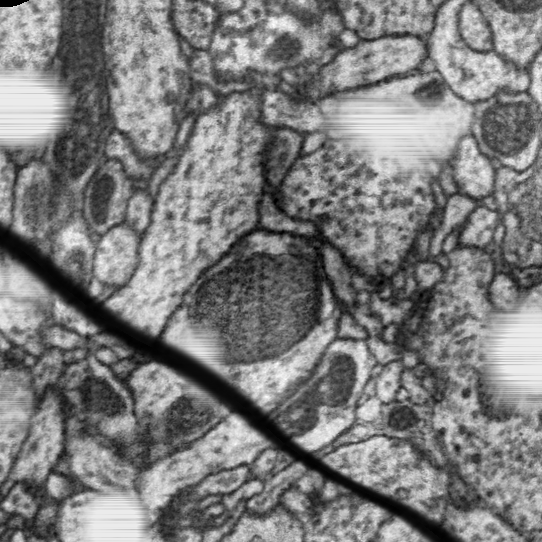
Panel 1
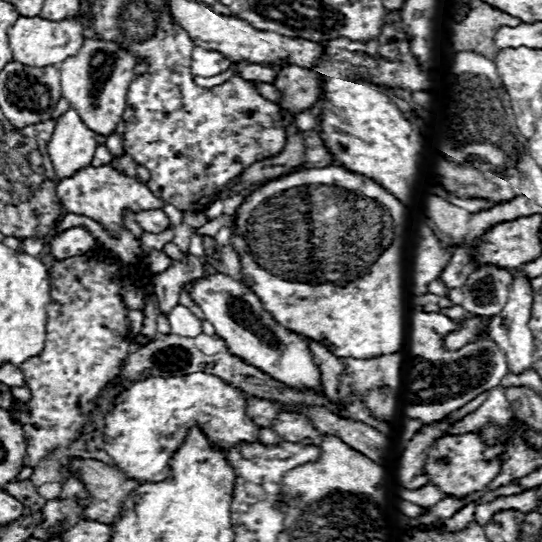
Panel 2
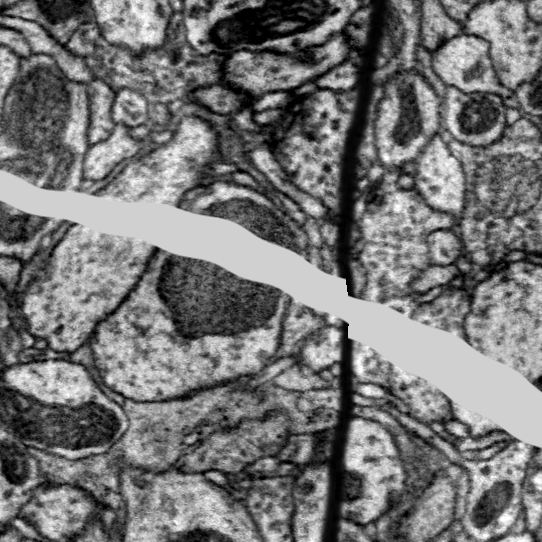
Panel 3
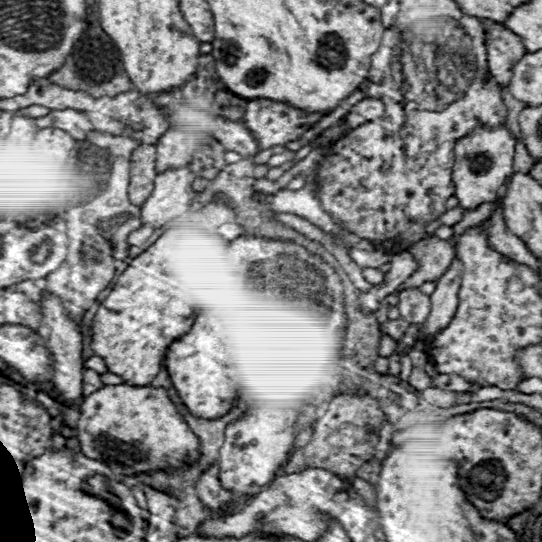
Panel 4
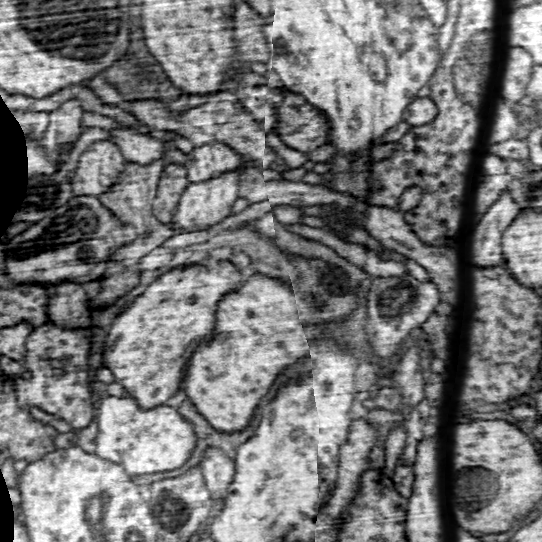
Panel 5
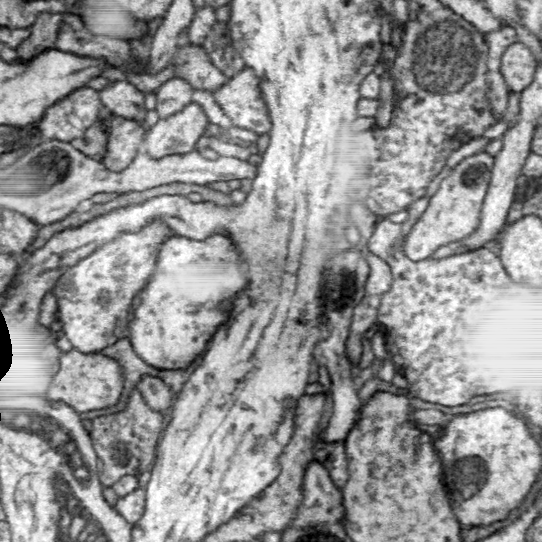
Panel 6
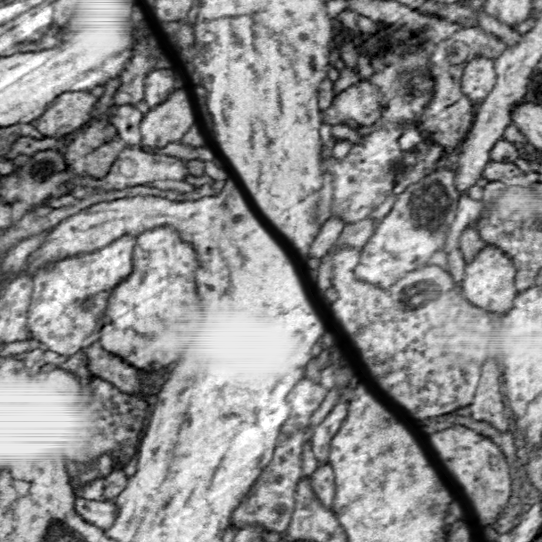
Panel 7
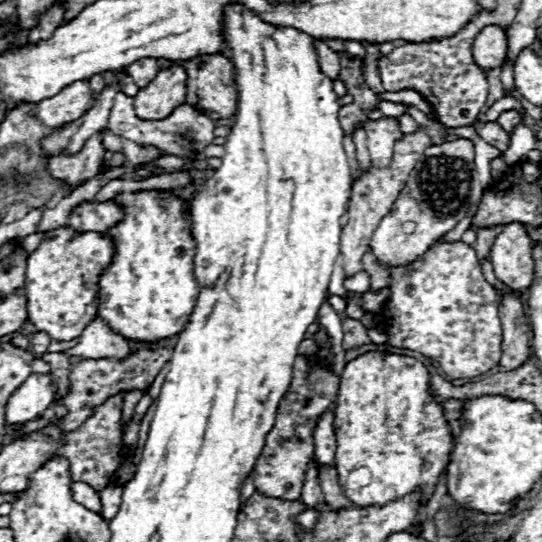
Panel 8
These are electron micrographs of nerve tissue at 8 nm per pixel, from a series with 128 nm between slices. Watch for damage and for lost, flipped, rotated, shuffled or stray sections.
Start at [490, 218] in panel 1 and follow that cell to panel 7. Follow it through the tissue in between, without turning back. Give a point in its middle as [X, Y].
[415, 348]

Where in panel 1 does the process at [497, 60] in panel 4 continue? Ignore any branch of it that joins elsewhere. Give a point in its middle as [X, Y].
[473, 29]

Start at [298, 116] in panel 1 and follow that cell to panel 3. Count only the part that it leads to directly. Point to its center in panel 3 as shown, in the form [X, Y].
[164, 76]

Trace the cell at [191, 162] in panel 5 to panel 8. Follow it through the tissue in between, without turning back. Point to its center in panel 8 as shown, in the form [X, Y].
[144, 72]

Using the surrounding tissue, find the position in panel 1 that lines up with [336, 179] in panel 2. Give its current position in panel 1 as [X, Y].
[239, 253]

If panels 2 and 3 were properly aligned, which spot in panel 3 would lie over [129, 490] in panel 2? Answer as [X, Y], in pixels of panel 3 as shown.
[359, 534]

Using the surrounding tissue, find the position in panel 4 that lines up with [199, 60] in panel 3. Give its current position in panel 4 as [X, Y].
[240, 102]

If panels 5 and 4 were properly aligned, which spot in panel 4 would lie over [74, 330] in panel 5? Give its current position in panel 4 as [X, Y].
[48, 321]

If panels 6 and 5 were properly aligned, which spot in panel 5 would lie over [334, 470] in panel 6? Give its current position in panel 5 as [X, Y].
[399, 489]

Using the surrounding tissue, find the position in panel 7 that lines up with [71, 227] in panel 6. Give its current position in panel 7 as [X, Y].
[59, 229]

